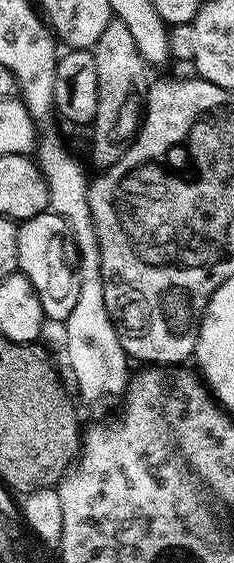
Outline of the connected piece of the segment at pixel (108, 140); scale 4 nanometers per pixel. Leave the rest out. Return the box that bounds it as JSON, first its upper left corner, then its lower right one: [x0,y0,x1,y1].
[91,20,151,170]

